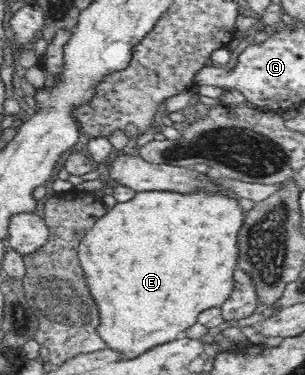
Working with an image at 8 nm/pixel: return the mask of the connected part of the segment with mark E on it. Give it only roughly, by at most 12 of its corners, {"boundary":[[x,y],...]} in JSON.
{"boundary":[[137,192],[78,260],[120,359],[234,288],[238,200]]}

